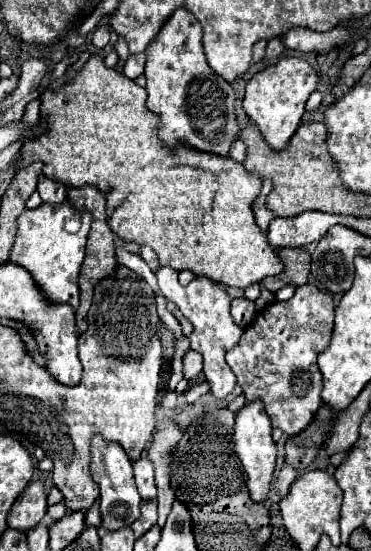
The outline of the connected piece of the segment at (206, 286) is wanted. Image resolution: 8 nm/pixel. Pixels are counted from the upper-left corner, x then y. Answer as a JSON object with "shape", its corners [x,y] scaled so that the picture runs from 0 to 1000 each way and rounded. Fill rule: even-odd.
{"shape":[[[429,486],[418,497],[423,497],[445,544],[466,548],[499,570],[499,577],[520,588],[520,603],[509,610],[515,635],[526,635],[547,646],[547,661],[553,661],[547,679],[553,679],[558,693],[569,697],[569,715],[580,722],[617,719],[633,704],[633,679],[623,675],[623,668],[606,657],[606,639],[644,621],[644,610],[655,606],[655,599],[628,584],[623,541],[612,537],[606,523],[585,519],[563,505],[526,505],[520,519],[488,519],[477,512],[477,494],[466,486]]]}

